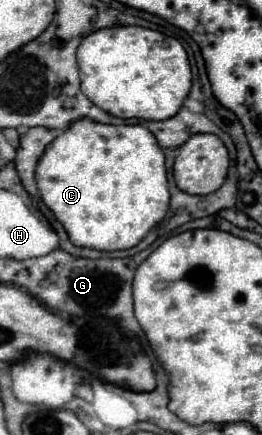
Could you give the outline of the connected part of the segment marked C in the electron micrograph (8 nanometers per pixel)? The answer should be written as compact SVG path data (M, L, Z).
M92 119L74 121L46 147L36 167L36 185L42 201L68 231L70 241L98 251L120 251L138 245L166 215L170 201L164 153L154 135L142 125L104 125Z

